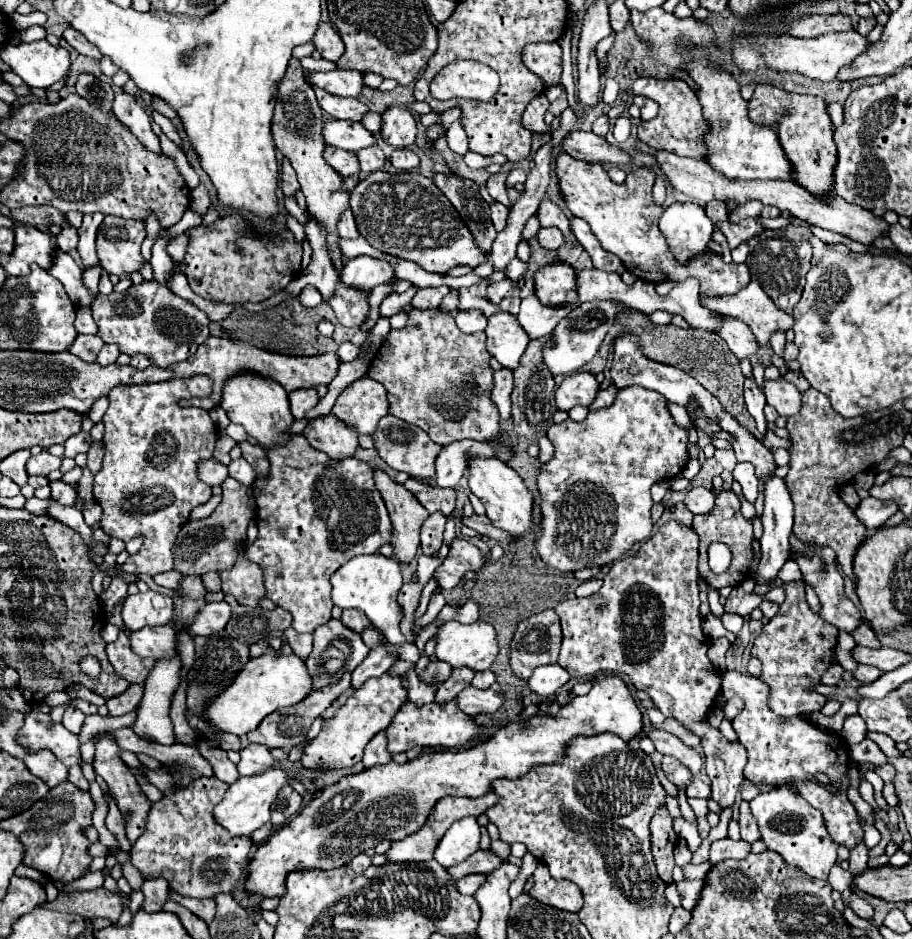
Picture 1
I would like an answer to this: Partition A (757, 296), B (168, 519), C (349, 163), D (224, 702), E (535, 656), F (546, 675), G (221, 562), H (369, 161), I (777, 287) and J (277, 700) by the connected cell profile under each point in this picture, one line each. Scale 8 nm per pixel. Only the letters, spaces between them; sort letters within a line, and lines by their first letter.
A
B
C
D J
E
F
G
H
I

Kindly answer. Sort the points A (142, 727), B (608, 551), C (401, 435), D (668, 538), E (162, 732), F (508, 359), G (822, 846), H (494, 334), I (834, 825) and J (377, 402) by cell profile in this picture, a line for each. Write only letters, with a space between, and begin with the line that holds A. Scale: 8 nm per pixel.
A E
B
C
D
F H
G
I
J

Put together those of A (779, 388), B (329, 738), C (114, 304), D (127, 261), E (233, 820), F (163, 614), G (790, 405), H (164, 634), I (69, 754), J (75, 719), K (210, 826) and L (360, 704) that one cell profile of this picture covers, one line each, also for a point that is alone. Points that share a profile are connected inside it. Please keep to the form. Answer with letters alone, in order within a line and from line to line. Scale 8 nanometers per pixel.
A G
B L
C
D
E
F
H
I
J
K

